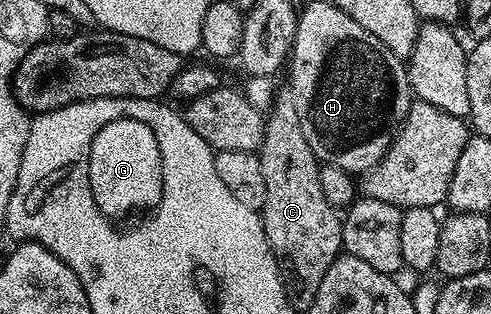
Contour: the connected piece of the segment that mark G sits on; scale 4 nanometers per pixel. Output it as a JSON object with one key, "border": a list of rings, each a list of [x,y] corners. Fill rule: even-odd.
{"border":[[[120,118],[94,135],[88,162],[90,193],[105,216],[117,218],[141,208],[153,209],[162,200],[162,159],[158,135],[144,122]]]}

